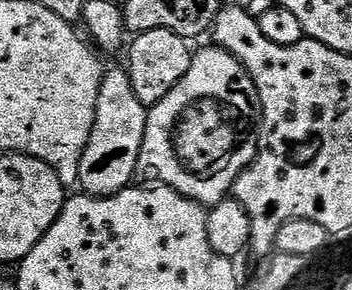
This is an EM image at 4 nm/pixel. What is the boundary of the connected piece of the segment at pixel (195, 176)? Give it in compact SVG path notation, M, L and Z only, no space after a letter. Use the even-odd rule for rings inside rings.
M215 45L197 50L186 77L150 108L142 141L140 167L153 175L157 184L173 187L179 195L195 199L201 205L221 203L229 198L236 179L256 159L260 147L260 95L245 67L230 52Z

